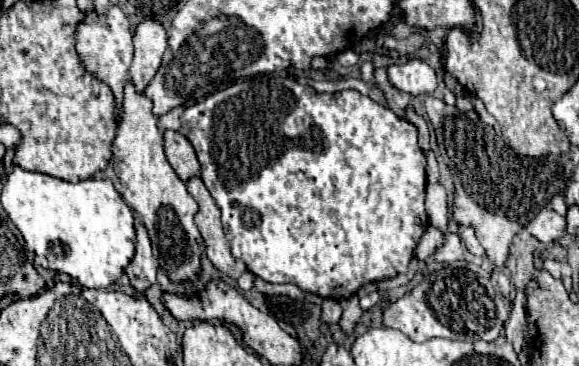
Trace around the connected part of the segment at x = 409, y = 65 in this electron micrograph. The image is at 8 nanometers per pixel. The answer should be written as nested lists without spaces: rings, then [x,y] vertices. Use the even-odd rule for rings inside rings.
[[[409,60],[405,64],[399,66],[389,66],[389,80],[393,82],[395,88],[409,92],[411,96],[419,96],[419,94],[433,94],[433,90],[437,88],[437,78],[433,68],[425,62],[425,60]]]

